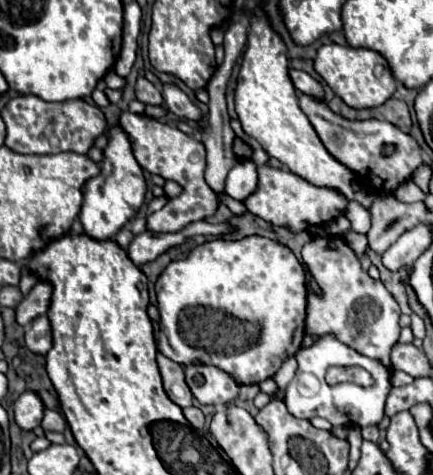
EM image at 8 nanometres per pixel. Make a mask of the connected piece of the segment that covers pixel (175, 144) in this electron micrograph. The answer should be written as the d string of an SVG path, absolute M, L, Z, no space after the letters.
M123 112L119 124L131 140L131 148L133 148L133 154L139 166L143 170L149 170L153 174L159 174L167 180L177 182L183 188L183 192L177 198L171 198L159 212L153 212L147 216L149 232L155 232L155 234L179 232L191 222L215 216L219 200L203 176L205 174L205 146L201 142L183 134L177 128L171 128L149 116L139 116L133 112Z

